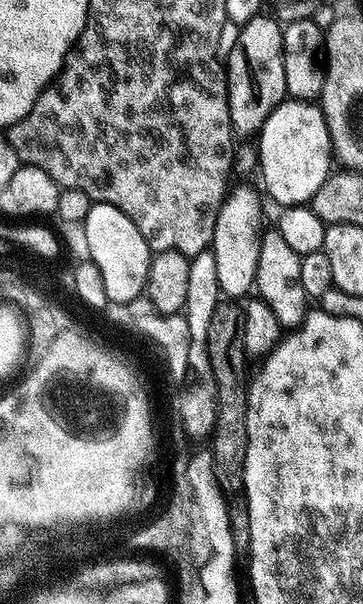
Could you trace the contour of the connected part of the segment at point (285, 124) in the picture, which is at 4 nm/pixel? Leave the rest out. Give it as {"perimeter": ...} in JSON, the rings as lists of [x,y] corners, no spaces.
{"perimeter":[[[285,99],[260,127],[259,140],[258,173],[264,179],[267,199],[277,200],[280,206],[307,205],[334,168],[332,139],[319,103]]]}

